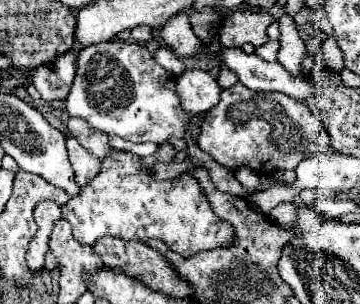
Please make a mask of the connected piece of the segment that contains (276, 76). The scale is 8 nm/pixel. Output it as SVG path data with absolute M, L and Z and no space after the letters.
M220 47L216 59L222 67L234 71L242 85L252 91L278 91L286 93L296 101L314 95L314 85L302 77L292 77L278 61L268 63L258 55L246 55L238 47Z

